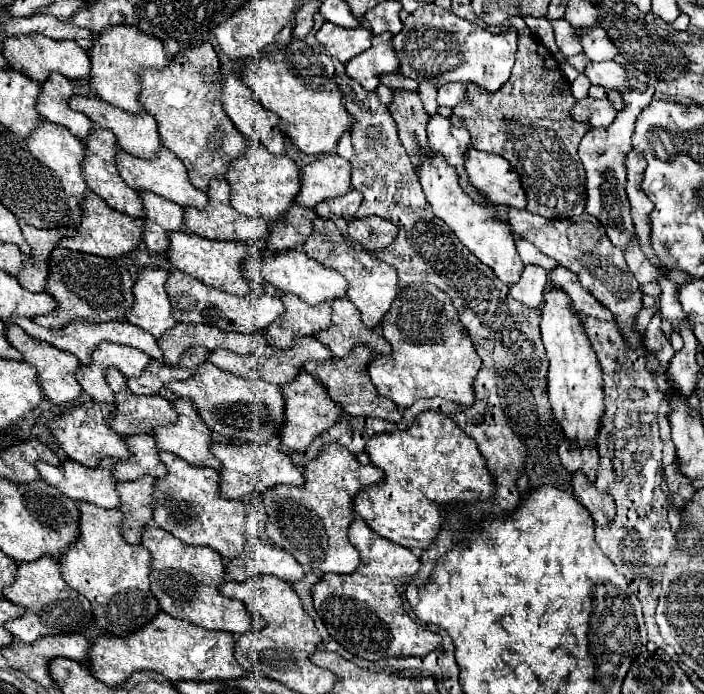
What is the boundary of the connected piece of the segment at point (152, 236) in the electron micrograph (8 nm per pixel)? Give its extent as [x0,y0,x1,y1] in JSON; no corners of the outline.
[141,192,183,254]

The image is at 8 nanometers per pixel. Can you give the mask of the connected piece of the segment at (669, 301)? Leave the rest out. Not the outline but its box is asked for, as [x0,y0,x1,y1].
[657,278,685,324]

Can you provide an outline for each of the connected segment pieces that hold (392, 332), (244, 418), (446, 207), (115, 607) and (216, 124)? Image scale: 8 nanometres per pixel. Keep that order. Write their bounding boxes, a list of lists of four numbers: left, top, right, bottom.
[[369,282,481,408],[167,362,285,450],[415,148,523,286],[59,502,161,638],[141,42,249,192]]

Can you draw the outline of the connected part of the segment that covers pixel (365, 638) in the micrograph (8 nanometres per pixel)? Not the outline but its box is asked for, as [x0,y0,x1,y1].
[313,518,441,660]

